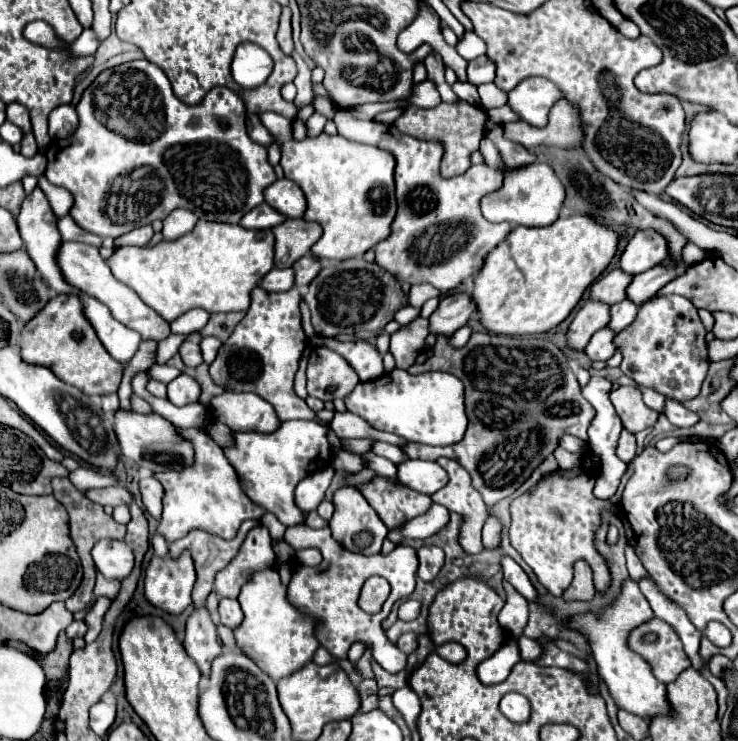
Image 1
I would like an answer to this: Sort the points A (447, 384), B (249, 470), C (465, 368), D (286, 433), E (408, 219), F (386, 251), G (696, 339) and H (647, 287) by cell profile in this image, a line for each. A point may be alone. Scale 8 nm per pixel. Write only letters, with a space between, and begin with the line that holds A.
A
B D
C
E F
G
H

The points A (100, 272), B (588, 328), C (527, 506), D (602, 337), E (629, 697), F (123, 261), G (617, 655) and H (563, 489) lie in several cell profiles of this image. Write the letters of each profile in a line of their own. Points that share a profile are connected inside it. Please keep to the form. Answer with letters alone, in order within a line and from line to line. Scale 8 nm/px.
A
B
C H
D
E G
F

